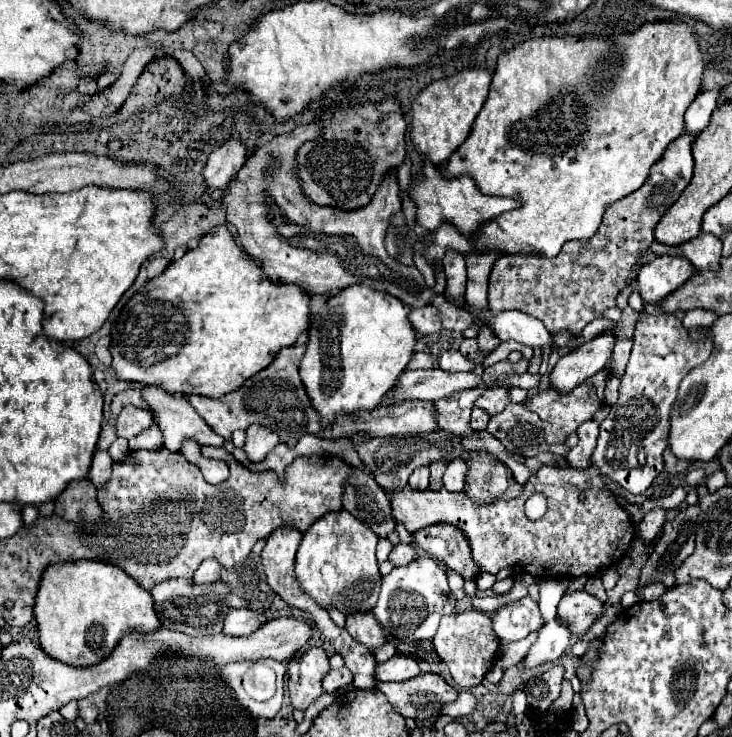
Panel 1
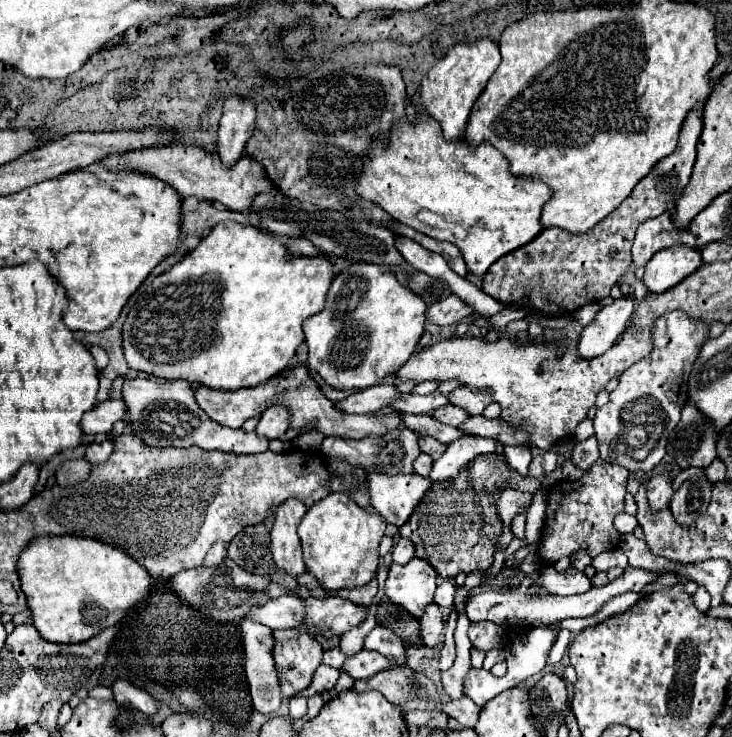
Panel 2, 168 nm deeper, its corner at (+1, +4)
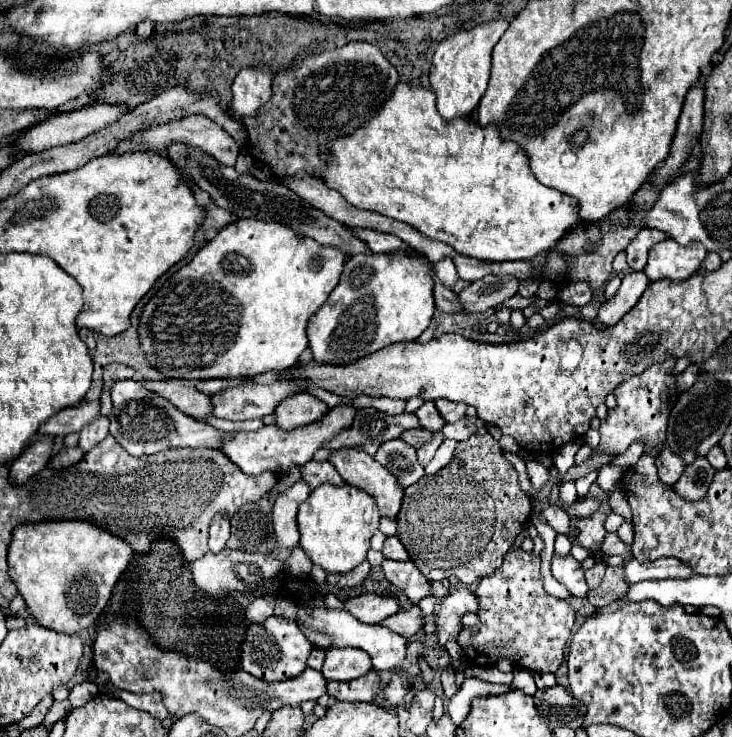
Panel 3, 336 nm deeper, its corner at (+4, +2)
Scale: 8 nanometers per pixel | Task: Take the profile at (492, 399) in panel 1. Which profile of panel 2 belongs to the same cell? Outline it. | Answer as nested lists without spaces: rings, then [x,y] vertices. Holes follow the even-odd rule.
[[[459,387],[459,389],[451,391],[451,403],[467,409],[469,415],[481,415],[485,411],[485,407],[489,403],[493,403],[493,395],[487,389],[473,391],[473,389]]]

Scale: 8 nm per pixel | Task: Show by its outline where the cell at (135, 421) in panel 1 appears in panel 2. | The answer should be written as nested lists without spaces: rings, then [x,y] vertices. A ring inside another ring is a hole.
[[[107,399],[107,401],[95,405],[93,411],[85,413],[85,417],[81,421],[81,429],[87,435],[109,433],[113,429],[115,421],[127,421],[125,403],[119,399]]]

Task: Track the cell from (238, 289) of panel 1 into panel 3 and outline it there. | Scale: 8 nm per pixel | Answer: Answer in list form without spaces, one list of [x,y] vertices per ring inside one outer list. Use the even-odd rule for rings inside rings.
[[[240,219],[236,223],[230,223],[228,227],[218,231],[218,235],[212,241],[208,241],[188,265],[184,265],[170,279],[166,279],[166,283],[158,289],[158,293],[144,307],[142,317],[140,317],[140,327],[138,327],[140,347],[146,353],[148,361],[162,375],[174,377],[174,379],[196,381],[196,379],[222,379],[228,375],[260,375],[268,371],[286,371],[298,363],[300,353],[308,347],[308,335],[306,335],[308,321],[312,315],[316,315],[316,311],[326,303],[330,291],[338,285],[338,279],[344,271],[344,263],[346,263],[346,257],[336,247],[318,245],[318,241],[310,237],[302,237],[282,223],[264,223],[260,219]]]

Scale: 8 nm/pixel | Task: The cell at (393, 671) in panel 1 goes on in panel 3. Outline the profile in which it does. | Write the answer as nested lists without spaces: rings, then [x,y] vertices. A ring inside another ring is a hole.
[[[332,647],[326,649],[322,675],[328,681],[352,681],[366,675],[370,669],[372,663],[366,651],[354,647]]]

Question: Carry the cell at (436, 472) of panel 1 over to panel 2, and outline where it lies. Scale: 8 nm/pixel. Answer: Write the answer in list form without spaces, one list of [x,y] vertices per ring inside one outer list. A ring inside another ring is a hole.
[[[421,437],[421,439],[419,439],[419,445],[421,445],[421,451],[423,451],[423,453],[427,453],[427,455],[433,457],[433,461],[435,461],[437,457],[441,457],[441,453],[445,453],[445,449],[447,449],[447,445],[439,443],[439,441],[433,439],[433,437]]]

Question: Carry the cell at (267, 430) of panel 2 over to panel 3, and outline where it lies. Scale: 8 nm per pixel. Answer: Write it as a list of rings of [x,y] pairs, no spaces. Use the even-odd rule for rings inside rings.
[[[296,393],[286,397],[276,407],[276,425],[284,431],[292,431],[296,427],[302,427],[306,423],[312,423],[320,419],[320,415],[328,413],[328,405],[308,393]]]

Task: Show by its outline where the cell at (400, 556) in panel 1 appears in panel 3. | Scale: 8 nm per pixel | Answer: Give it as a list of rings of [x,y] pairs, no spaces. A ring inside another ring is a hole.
[[[388,537],[386,543],[384,543],[382,553],[384,553],[386,559],[394,559],[394,561],[406,561],[408,559],[408,553],[406,553],[406,549],[400,543],[398,537]]]

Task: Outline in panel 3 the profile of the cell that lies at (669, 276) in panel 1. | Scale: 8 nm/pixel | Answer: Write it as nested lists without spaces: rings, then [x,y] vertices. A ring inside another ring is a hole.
[[[666,239],[650,249],[644,273],[650,281],[684,281],[698,271],[706,253],[706,247],[698,247],[698,243],[694,243],[694,247],[682,247],[674,239]]]

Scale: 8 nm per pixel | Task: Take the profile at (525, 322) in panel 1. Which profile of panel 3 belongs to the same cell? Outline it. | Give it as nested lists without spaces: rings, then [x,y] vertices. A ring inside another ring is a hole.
[[[350,227],[358,239],[362,239],[366,243],[366,247],[370,247],[370,251],[374,253],[390,253],[390,251],[398,251],[404,249],[408,251],[408,245],[402,243],[396,235],[390,233],[380,233],[380,231],[368,231],[368,229],[358,229],[358,227]]]

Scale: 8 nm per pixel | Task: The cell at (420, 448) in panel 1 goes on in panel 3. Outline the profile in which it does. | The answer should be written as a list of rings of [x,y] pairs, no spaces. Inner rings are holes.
[[[402,439],[382,443],[374,459],[382,463],[404,489],[424,476],[424,467],[418,463],[416,449]]]

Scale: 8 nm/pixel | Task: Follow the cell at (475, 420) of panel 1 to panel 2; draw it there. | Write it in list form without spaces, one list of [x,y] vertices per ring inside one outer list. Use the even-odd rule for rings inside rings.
[[[447,405],[447,407],[441,407],[441,409],[433,411],[431,415],[433,415],[435,419],[439,419],[439,421],[443,421],[443,423],[451,425],[451,427],[459,427],[463,421],[467,421],[467,419],[471,417],[469,413],[465,413],[465,409],[457,407],[457,405]]]

